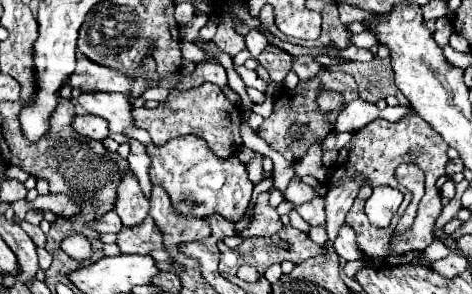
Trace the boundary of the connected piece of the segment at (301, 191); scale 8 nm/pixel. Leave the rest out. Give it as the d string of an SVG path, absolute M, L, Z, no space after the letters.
M297 175L291 179L291 183L289 183L287 191L285 191L285 199L291 201L293 205L303 205L303 203L307 203L307 201L311 201L315 197L319 197L315 187L305 185Z

